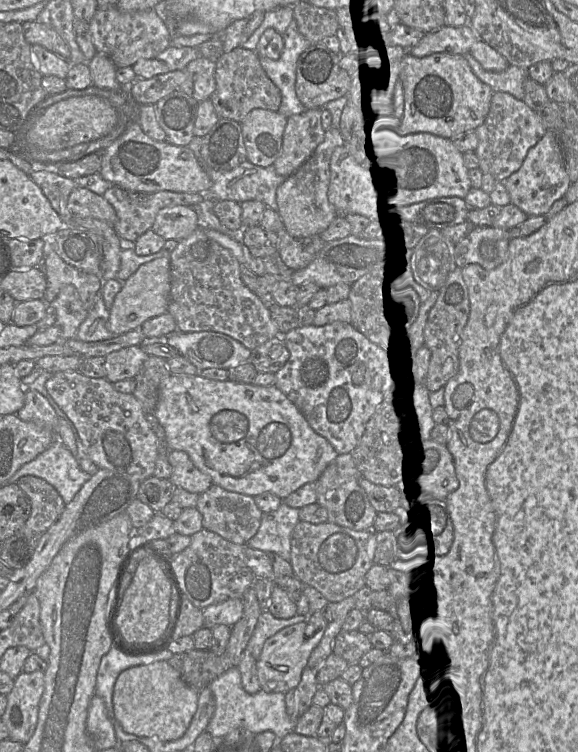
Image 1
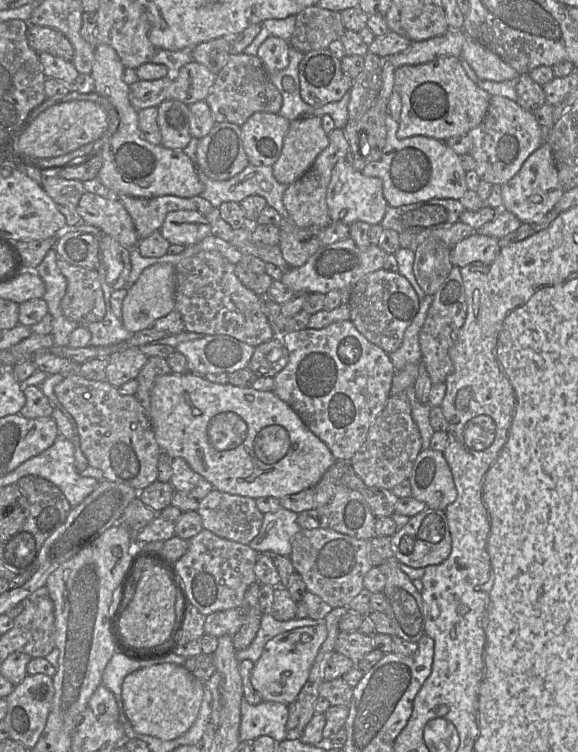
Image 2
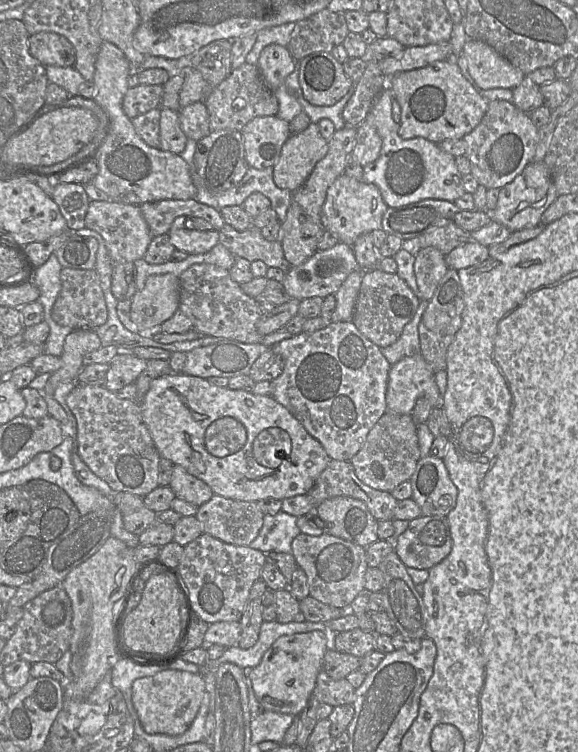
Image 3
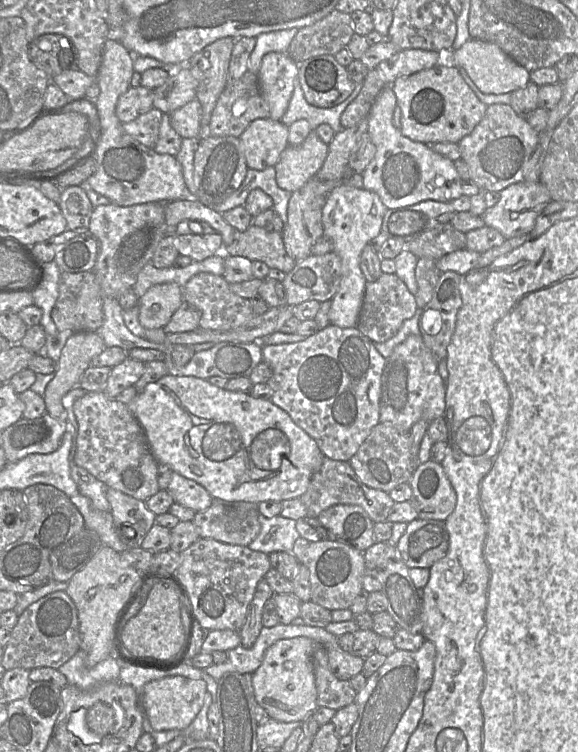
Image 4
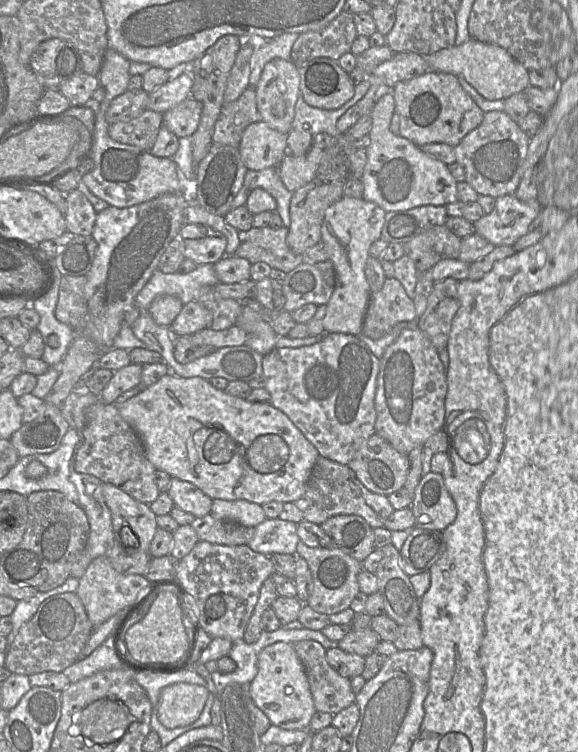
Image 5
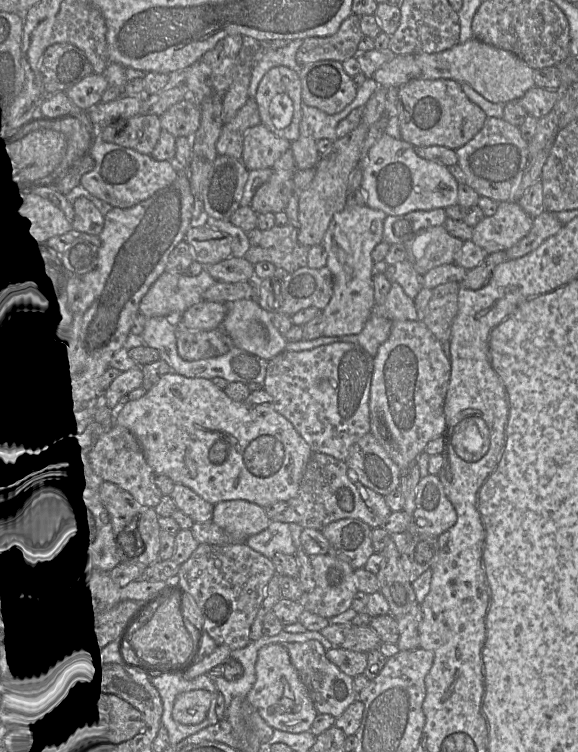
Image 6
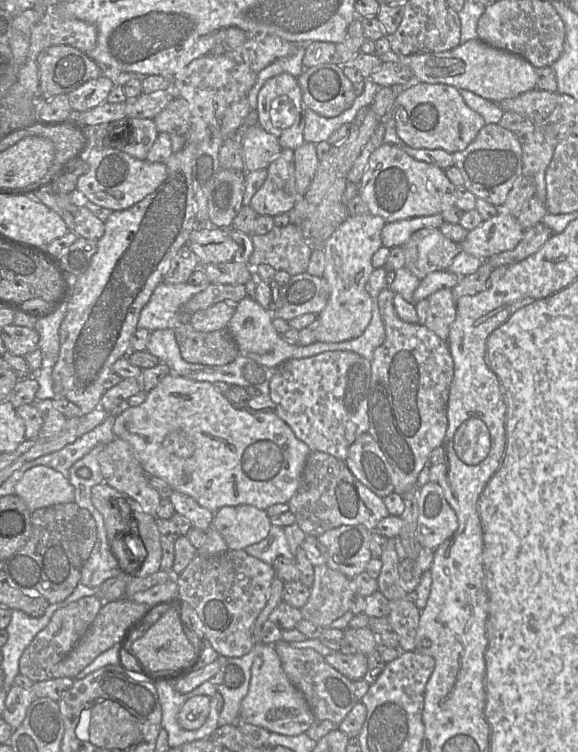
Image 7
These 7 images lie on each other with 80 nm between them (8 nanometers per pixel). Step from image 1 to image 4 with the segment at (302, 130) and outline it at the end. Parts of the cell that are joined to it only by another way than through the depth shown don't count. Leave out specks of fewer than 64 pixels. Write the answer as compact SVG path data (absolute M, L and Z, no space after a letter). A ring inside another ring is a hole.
M312 130L300 145L289 145L274 166L276 182L284 190L294 192L314 178L328 155L328 145Z

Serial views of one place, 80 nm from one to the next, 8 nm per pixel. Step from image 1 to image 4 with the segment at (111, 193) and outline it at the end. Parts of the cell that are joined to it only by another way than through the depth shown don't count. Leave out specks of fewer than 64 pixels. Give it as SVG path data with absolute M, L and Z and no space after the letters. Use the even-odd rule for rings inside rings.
M193 197L166 202L165 220L169 231L173 232L183 220L203 220L221 234L224 246L234 240L234 228L226 222L222 213Z

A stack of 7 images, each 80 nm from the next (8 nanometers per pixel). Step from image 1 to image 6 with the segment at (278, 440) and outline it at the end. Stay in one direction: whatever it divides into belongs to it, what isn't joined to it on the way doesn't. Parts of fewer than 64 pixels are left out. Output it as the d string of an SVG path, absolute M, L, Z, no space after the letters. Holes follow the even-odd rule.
M169 372L161 376L159 381L141 398L128 401L121 410L115 413L115 424L128 429L136 437L146 462L155 474L165 475L174 483L189 487L200 497L213 505L226 500L247 500L261 507L266 507L276 502L290 501L298 493L300 481L303 477L306 465L313 454L307 442L295 430L293 425L273 408L272 403L251 405L247 402L237 402L230 399L225 392L215 386L210 379L188 378L174 372Z

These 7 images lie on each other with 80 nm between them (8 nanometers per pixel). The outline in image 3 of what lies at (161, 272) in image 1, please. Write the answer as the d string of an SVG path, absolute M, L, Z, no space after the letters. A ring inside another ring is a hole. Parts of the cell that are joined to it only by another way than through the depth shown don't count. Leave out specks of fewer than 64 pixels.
M172 273L151 275L147 278L142 290L137 291L131 300L130 318L140 330L140 335L151 336L152 332L160 331L160 325L171 318L179 307L179 278Z

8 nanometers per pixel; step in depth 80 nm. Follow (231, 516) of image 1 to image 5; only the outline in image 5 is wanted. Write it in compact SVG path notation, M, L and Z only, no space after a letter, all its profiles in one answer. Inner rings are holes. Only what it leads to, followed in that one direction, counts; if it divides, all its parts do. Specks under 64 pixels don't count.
M210 513L195 518L191 526L194 528L199 540L220 545L246 545L255 534L255 527L219 520Z

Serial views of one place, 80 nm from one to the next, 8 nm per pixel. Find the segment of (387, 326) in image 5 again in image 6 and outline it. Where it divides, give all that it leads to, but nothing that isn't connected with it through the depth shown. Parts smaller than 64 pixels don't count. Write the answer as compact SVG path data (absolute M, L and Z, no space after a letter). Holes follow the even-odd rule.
M391 282L385 301L382 304L375 304L372 312L391 321L418 320L414 299L410 298L396 282Z

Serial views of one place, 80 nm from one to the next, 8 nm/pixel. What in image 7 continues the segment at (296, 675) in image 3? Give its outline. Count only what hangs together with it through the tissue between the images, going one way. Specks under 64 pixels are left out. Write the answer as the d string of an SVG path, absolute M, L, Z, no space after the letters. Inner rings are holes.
M255 645L259 645L259 653L252 665L250 687L241 704L240 719L271 733L285 736L297 736L305 733L316 718L303 694L289 681L274 645Z

